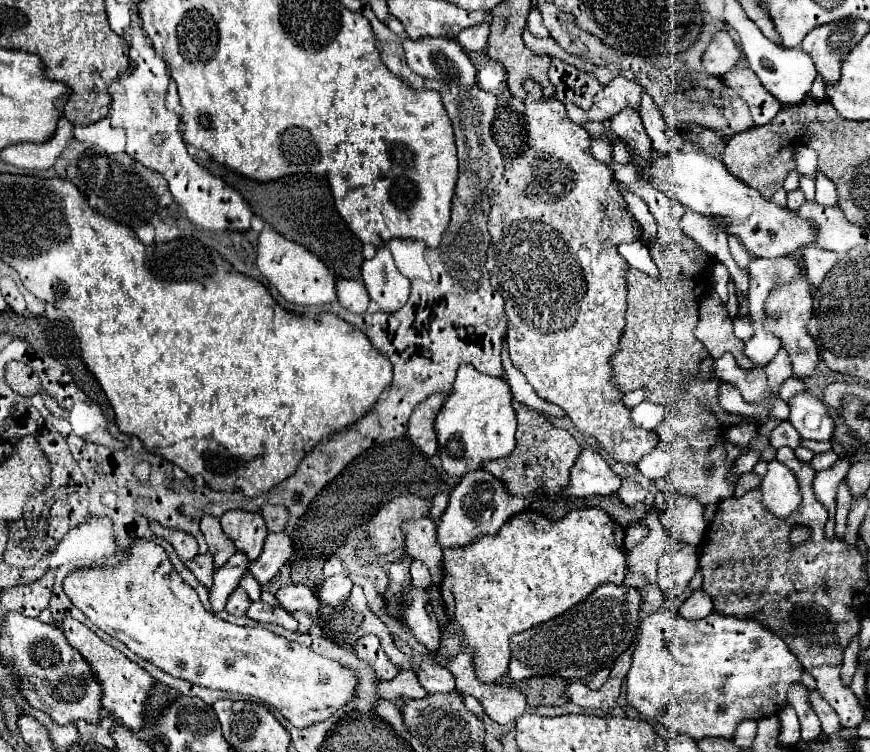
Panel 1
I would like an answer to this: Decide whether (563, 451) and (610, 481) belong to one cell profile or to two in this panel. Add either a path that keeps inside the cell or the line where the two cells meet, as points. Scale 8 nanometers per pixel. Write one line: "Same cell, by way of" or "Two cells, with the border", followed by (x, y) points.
Two cells, with the border (562, 496), (563, 489), (569, 484), (570, 470), (584, 449)

